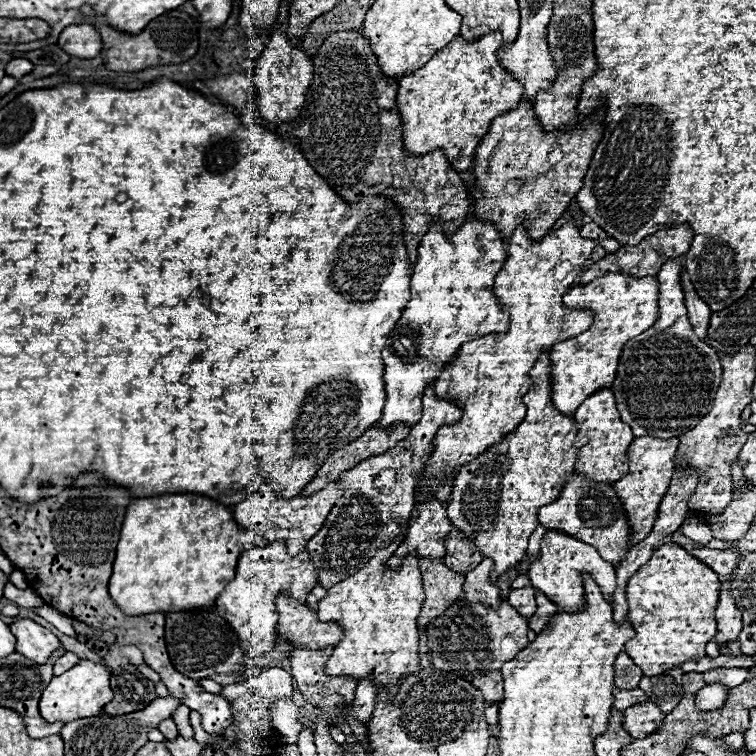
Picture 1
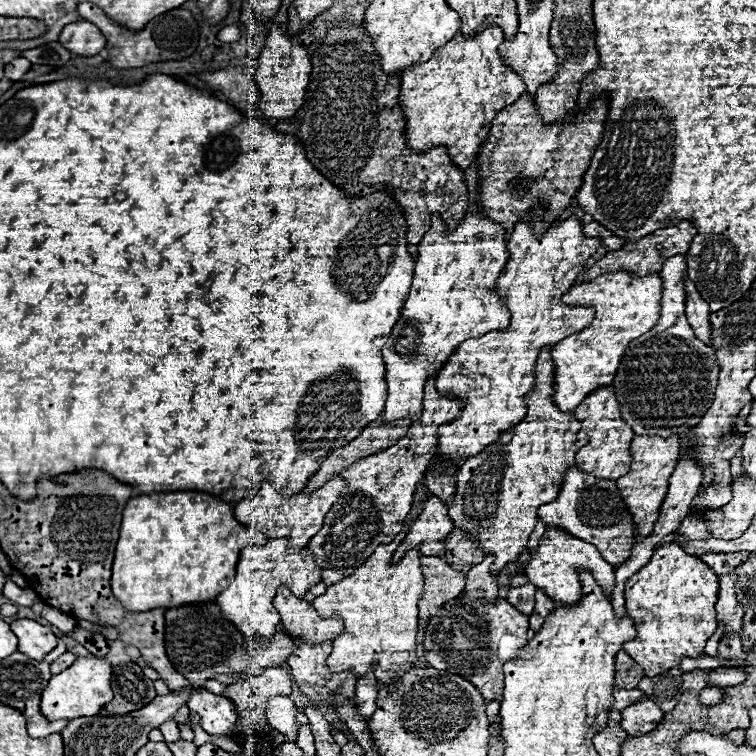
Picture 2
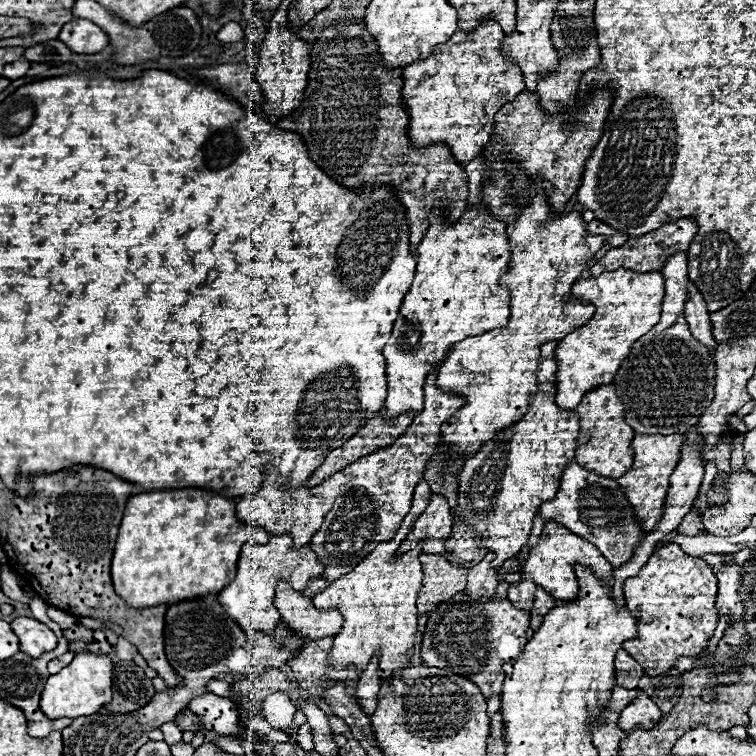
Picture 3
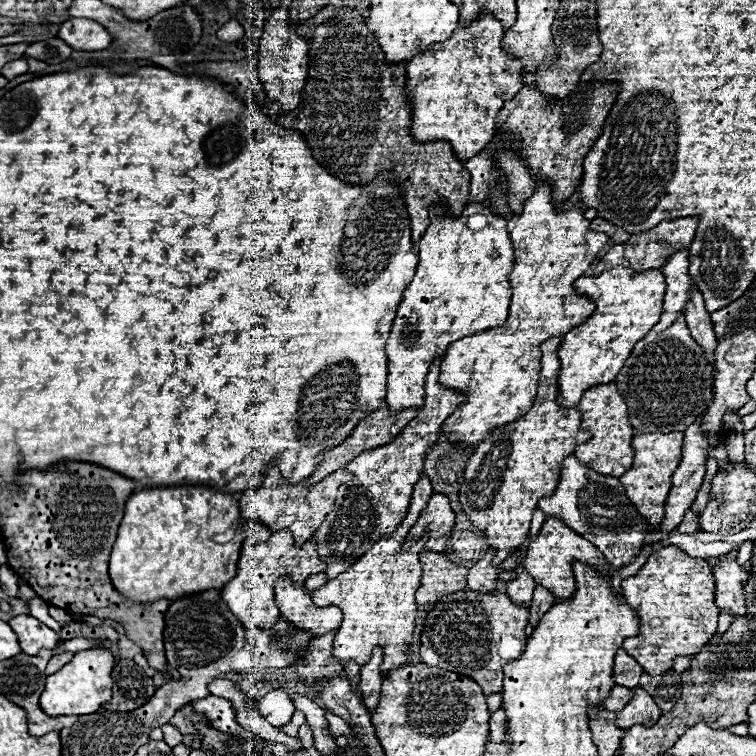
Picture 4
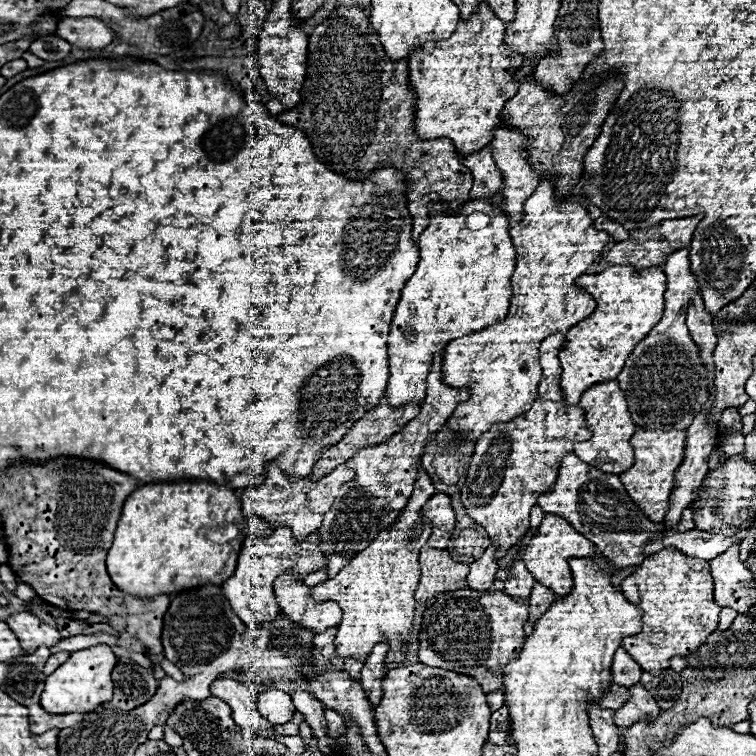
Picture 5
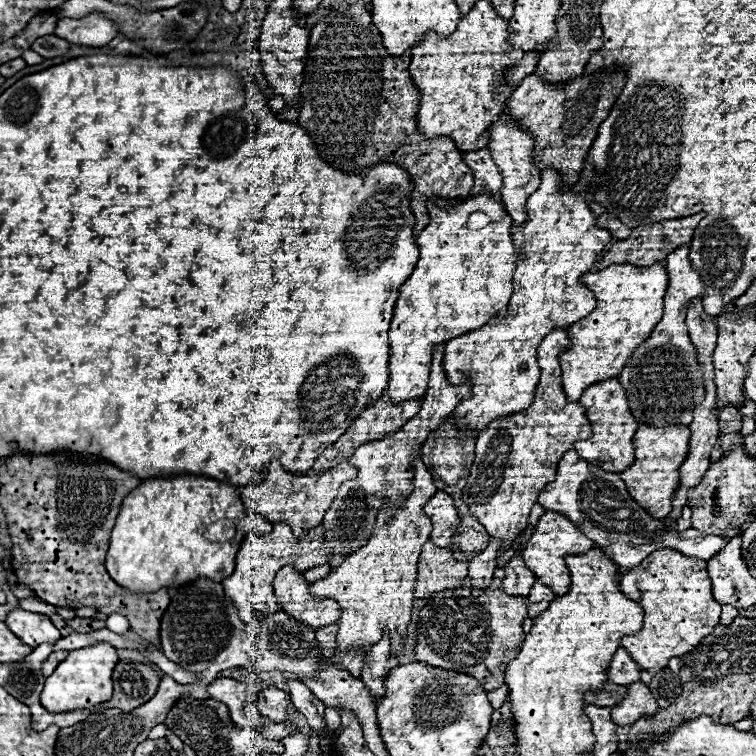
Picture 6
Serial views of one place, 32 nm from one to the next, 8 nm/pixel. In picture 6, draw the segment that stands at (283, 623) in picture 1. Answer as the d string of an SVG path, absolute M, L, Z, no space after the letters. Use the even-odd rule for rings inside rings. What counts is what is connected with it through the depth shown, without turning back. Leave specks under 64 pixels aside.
M292 566L282 568L274 578L274 592L282 610L294 620L320 630L340 620L340 606L336 600L316 600L310 588Z

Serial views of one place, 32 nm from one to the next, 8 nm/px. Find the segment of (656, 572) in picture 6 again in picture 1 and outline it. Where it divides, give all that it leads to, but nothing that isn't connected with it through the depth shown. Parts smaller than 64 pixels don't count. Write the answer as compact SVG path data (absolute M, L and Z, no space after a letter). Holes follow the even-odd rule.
M670 542L654 550L648 564L640 566L640 570L630 578L626 586L626 596L630 606L628 620L636 630L636 638L626 642L624 652L628 652L634 664L642 668L644 676L656 676L658 672L666 672L668 668L682 666L688 660L700 660L706 656L704 652L706 644L716 634L714 610L720 600L720 578L712 568L708 568L704 562L690 556L682 546Z

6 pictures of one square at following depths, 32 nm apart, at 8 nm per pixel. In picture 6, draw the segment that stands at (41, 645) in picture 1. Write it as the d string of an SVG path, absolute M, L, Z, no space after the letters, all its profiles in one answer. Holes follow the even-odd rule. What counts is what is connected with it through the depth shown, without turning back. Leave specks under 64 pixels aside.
M12 610L6 618L6 624L30 648L36 648L38 644L56 644L62 638L60 630L50 620L34 612Z

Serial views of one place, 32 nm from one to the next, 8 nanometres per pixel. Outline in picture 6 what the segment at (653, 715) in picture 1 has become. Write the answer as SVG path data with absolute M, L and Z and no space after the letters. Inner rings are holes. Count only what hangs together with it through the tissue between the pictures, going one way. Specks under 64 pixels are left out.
M634 682L626 686L628 694L626 698L612 708L612 720L618 726L628 726L640 720L640 716L652 716L652 712L658 712L658 704L650 690L642 682Z

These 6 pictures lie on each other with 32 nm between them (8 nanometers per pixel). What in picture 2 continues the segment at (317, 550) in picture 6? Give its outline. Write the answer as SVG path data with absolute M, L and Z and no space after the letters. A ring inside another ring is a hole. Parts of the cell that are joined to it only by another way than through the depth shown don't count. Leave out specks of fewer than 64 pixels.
M288 538L270 540L266 546L252 544L244 548L236 568L236 578L216 598L216 604L220 606L224 616L228 616L228 620L232 620L238 632L246 638L244 646L248 650L260 650L262 648L260 640L270 640L274 636L280 617L272 606L272 600L280 586L286 586L292 590L294 596L304 598L304 594L320 580L320 568L316 566L312 552L308 552L308 548L296 554L286 554L286 548L288 548Z

